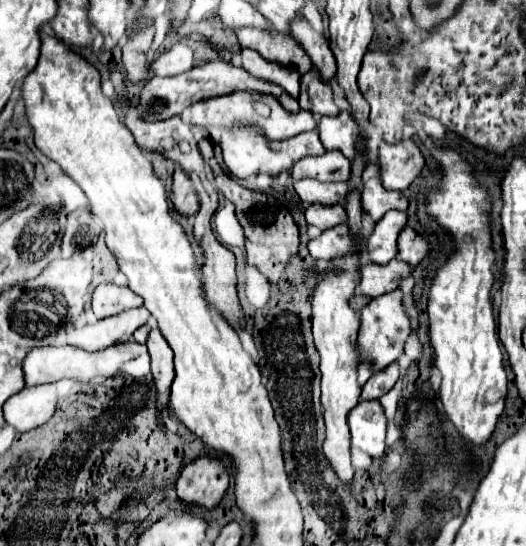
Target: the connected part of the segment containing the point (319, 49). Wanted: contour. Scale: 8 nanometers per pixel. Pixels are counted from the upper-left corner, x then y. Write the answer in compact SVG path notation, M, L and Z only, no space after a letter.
M300 18L292 24L292 38L310 56L314 70L318 70L320 78L326 84L330 84L336 78L336 60L328 46L328 40L322 38L304 18Z

